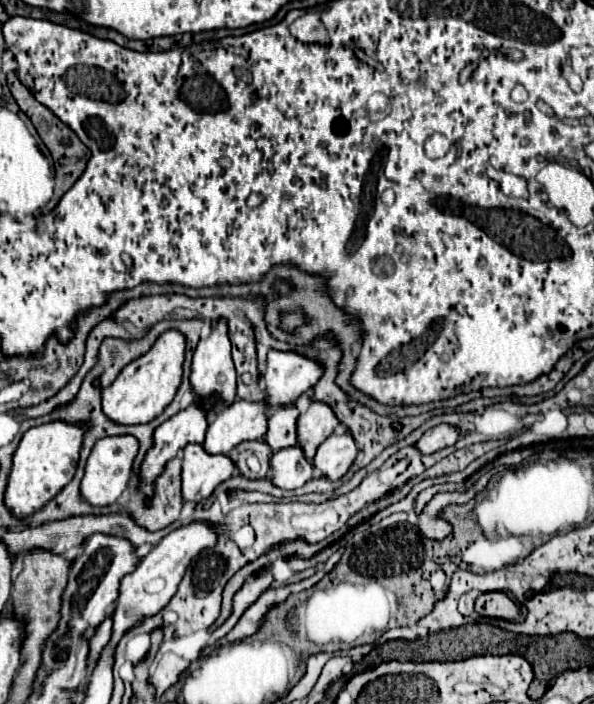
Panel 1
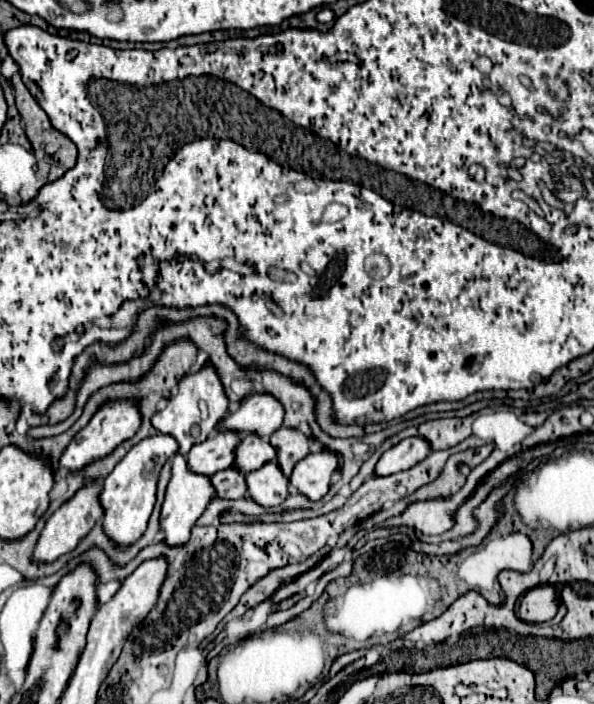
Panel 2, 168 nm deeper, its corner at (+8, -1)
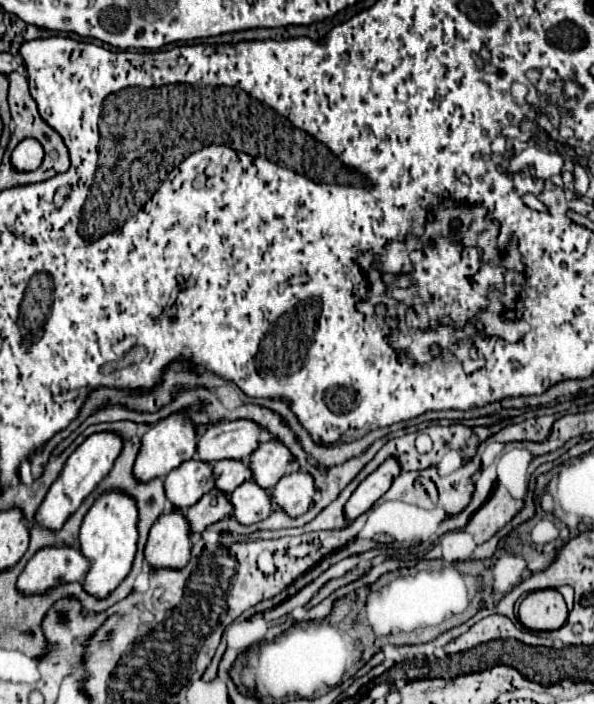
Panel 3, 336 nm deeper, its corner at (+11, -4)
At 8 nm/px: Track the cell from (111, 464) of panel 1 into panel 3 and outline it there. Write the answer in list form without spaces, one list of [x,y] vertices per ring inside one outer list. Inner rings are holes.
[[[78,547],[40,549],[20,573],[16,589],[22,595],[42,595],[62,583],[74,583],[88,571],[88,561]]]

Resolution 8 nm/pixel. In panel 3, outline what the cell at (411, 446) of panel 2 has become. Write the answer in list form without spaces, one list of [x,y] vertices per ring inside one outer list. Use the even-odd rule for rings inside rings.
[[[392,457],[388,461],[384,461],[374,473],[370,473],[360,485],[358,489],[352,493],[352,497],[348,499],[346,507],[344,507],[344,515],[346,521],[350,523],[352,519],[358,519],[362,513],[366,513],[392,485],[392,479],[400,473],[398,461]]]

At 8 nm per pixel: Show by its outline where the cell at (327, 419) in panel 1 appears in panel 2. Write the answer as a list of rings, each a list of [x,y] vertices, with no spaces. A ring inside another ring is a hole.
[[[279,428],[273,432],[269,442],[277,448],[277,464],[285,476],[291,476],[295,464],[309,454],[311,440],[305,434],[299,434],[295,428]]]

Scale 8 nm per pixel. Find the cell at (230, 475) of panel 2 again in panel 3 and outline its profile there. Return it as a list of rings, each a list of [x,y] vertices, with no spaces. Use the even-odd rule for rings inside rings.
[[[214,489],[206,493],[196,505],[188,507],[184,511],[184,517],[188,519],[190,533],[200,535],[208,525],[218,523],[220,519],[228,517],[230,513],[232,513],[232,505],[228,503],[228,499],[220,491]]]

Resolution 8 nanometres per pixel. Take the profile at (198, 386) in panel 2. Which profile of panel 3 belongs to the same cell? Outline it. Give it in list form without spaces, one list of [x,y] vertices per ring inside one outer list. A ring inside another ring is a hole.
[[[184,413],[170,415],[168,419],[158,421],[152,425],[144,437],[142,445],[134,463],[134,475],[140,483],[148,483],[150,479],[156,477],[166,477],[172,469],[180,467],[184,461],[192,459],[196,455],[196,433],[194,433],[194,423],[184,417]]]

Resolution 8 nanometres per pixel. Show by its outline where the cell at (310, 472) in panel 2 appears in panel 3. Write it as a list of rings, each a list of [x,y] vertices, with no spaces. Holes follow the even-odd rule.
[[[296,471],[292,475],[282,477],[276,487],[272,489],[272,503],[278,505],[288,517],[300,517],[304,515],[310,505],[312,497],[316,493],[314,481],[308,473]]]

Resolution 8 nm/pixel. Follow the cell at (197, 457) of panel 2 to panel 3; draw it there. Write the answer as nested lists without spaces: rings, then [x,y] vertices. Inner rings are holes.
[[[190,459],[182,463],[178,469],[170,471],[164,481],[166,499],[176,509],[192,507],[198,503],[202,495],[214,489],[214,475],[212,467],[200,459]]]

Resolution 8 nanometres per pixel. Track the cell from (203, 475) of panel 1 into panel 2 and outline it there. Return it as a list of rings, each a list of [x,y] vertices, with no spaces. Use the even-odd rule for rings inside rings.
[[[183,454],[173,456],[173,476],[167,486],[163,510],[161,510],[161,528],[165,530],[165,540],[169,546],[179,546],[189,540],[191,526],[203,514],[207,502],[215,496],[215,488],[211,488],[211,480],[207,476],[199,476],[187,468],[187,460]]]

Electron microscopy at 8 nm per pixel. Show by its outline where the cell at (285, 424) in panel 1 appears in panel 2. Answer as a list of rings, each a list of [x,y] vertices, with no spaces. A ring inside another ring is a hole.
[[[255,432],[245,434],[241,438],[241,444],[235,450],[235,466],[243,472],[251,472],[261,468],[265,462],[275,460],[275,448],[263,440],[261,436],[255,436]]]

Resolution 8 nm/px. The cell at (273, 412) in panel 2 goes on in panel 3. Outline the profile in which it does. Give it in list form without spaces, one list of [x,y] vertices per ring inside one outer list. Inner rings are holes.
[[[224,421],[206,429],[206,433],[198,439],[196,451],[204,463],[214,463],[220,459],[242,461],[248,459],[258,447],[260,433],[262,427],[252,421]]]

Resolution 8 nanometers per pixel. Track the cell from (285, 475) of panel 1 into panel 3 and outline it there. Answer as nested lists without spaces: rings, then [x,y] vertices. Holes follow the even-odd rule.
[[[252,479],[242,483],[232,495],[230,503],[234,507],[232,517],[242,525],[252,525],[262,519],[266,519],[272,511],[272,499],[270,495],[260,489]]]

